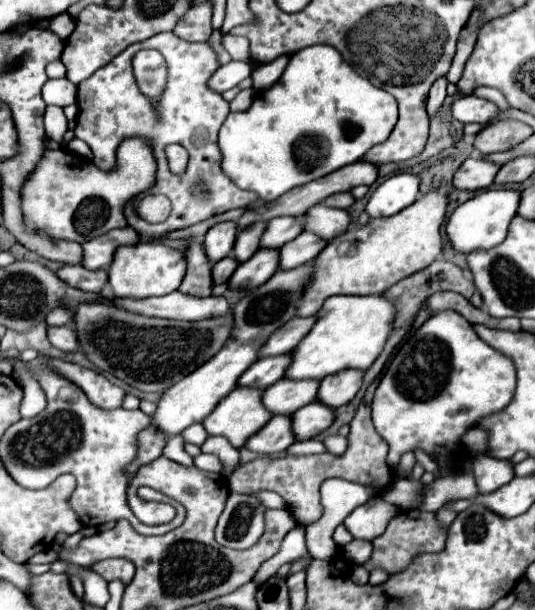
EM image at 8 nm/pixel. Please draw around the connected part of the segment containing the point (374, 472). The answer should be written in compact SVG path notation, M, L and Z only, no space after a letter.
M362 400L360 408L356 410L354 420L350 422L348 434L348 450L342 456L334 454L314 454L314 456L284 456L284 458L256 458L254 462L242 464L234 470L228 478L230 490L236 492L256 492L256 490L272 490L280 494L294 518L296 524L316 522L318 518L318 504L320 504L320 484L326 478L340 476L344 480L360 482L360 484L374 484L384 490L390 484L390 468L386 464L388 444L380 438L376 428L370 420L370 402Z

